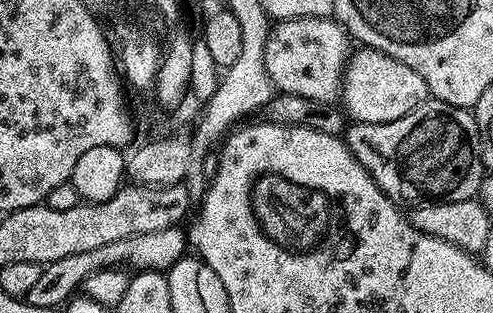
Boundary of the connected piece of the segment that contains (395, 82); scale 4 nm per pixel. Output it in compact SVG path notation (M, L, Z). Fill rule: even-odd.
M362 46L346 61L346 71L342 74L340 104L351 121L360 124L392 122L396 118L404 118L404 114L408 114L413 108L420 106L426 99L428 99L428 93L424 78L420 78L420 74L416 74L416 70L404 66L404 62L400 62L388 54Z

